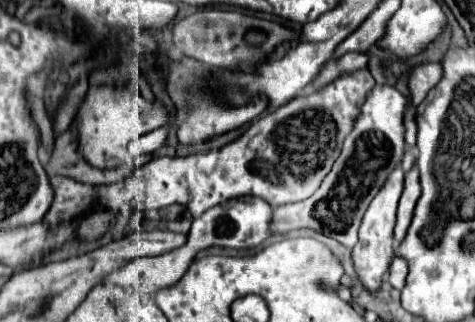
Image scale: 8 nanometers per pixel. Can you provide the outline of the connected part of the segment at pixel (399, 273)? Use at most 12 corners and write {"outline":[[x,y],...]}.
{"outline":[[394,257],[388,269],[392,287],[402,289],[408,275],[404,259]]}

